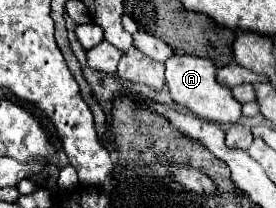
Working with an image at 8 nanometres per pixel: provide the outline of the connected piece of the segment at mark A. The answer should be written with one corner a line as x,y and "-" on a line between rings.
174,54
172,58
166,60
166,82
168,82
172,98
180,102
182,106
190,108
200,118
206,118
216,124
230,124
230,122
234,124
242,116
242,104
234,100
232,90
216,82
216,64
208,58

